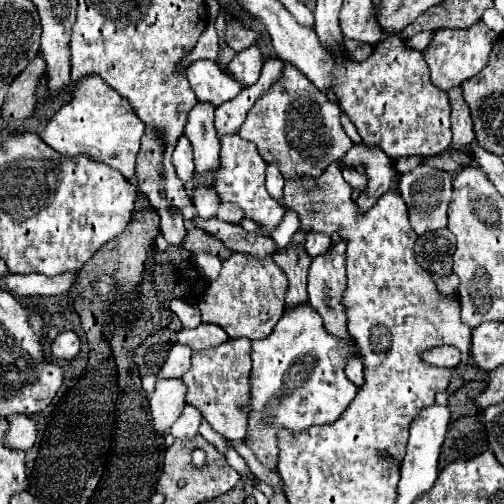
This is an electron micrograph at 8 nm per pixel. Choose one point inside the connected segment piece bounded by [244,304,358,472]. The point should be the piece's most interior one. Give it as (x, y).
(297, 380)

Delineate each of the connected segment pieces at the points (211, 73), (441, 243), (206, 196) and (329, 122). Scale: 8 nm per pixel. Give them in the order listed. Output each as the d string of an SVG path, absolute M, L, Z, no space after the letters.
M196 60L186 70L186 76L194 88L196 98L212 102L216 106L228 98L238 96L244 90L244 84L228 78L214 60Z
M440 228L434 232L426 232L418 236L414 254L416 262L438 276L452 274L452 254L456 250L456 238L448 228Z
M212 186L208 190L196 190L194 206L196 206L198 216L202 216L202 218L216 216L216 206L218 204L220 204L220 200L216 198L216 192L212 190Z
M288 64L284 82L276 82L264 98L248 110L246 122L238 130L246 140L258 146L260 156L266 162L278 164L284 178L300 174L322 174L328 162L338 162L352 148L352 140L346 136L340 124L340 108L332 104L298 68Z

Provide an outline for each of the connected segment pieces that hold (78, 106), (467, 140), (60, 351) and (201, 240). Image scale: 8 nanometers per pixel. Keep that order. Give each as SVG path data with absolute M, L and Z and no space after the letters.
M88 74L76 82L74 98L64 104L48 121L42 140L64 156L88 156L96 162L104 162L118 170L124 178L134 176L134 162L140 150L140 138L144 134L144 122L136 116L130 102L120 96L98 74Z
M450 90L450 106L452 106L452 150L460 150L470 146L476 138L474 138L474 130L472 130L472 118L470 118L470 110L468 104L462 98L462 90Z
M66 330L54 338L54 342L50 346L50 358L54 362L60 362L60 360L70 362L70 360L78 358L80 350L82 350L82 340L78 338L78 334L72 330Z
M192 228L192 230L186 232L182 248L188 250L188 252L192 252L192 254L208 252L208 254L218 256L220 260L224 260L224 258L228 258L232 254L228 248L224 248L224 244L220 240L204 234L204 230L200 230L200 228Z

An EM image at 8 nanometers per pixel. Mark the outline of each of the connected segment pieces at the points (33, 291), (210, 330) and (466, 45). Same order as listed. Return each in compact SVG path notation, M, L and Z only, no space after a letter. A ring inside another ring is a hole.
M64 272L58 276L44 276L44 274L28 274L16 276L10 274L4 278L6 288L18 296L58 296L68 292L78 278L78 272Z
M200 324L192 330L180 330L178 342L192 348L192 352L204 352L228 342L228 334L216 324Z
M482 22L464 28L464 30L436 30L432 36L432 42L428 44L428 48L422 52L424 60L430 68L430 80L434 86L442 88L444 92L448 92L454 86L460 86L464 80L472 78L474 74L478 74L486 62L488 62L488 54L492 50L492 42L498 38L498 34L494 30L490 30L488 26L484 26Z

